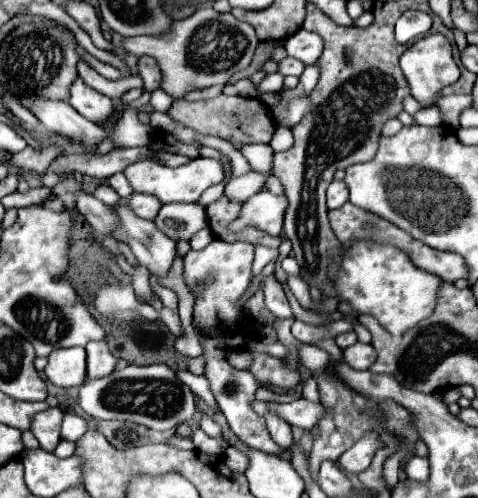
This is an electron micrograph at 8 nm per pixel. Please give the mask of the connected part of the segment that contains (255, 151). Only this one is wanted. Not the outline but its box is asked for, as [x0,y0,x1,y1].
[242,145,272,173]

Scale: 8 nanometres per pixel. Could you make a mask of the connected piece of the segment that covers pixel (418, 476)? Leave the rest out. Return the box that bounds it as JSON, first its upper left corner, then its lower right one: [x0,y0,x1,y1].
[406,455,428,481]

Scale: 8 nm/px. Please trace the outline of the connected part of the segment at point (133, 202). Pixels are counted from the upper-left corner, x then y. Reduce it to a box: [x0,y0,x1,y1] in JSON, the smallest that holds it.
[128,193,162,221]

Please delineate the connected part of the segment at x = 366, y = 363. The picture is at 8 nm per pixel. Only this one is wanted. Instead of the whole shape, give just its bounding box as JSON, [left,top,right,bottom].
[344,343,376,369]

